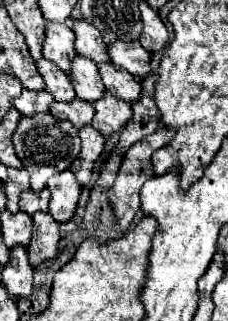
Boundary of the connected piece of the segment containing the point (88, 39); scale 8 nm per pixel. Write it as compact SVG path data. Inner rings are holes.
M74 20L72 32L76 34L76 54L86 56L96 64L110 60L110 56L106 54L106 44L102 42L102 34L94 26L90 26L90 22Z

